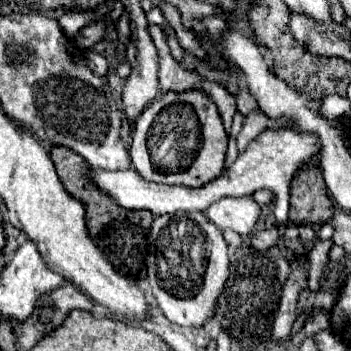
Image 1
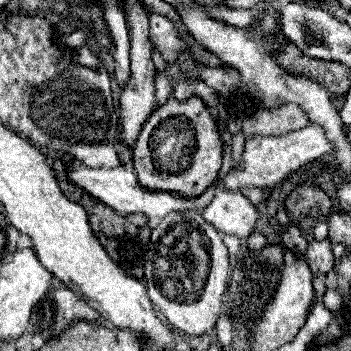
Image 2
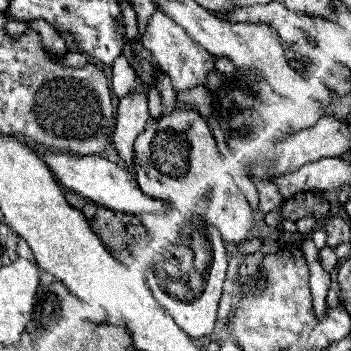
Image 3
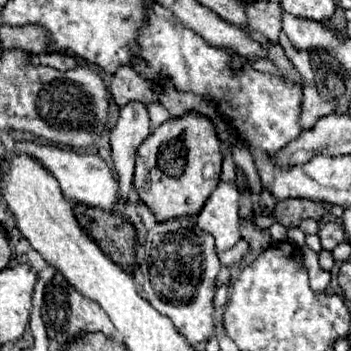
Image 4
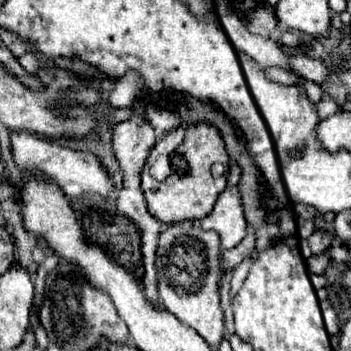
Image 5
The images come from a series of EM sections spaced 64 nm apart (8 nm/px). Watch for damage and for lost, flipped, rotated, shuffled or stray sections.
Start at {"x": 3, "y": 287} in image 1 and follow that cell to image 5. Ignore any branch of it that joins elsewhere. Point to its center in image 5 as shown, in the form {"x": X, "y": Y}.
{"x": 0, "y": 307}

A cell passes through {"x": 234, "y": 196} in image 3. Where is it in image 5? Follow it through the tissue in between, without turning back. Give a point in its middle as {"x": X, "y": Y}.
{"x": 227, "y": 218}

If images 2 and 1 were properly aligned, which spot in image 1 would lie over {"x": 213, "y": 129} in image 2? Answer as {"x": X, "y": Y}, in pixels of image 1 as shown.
{"x": 215, "y": 128}

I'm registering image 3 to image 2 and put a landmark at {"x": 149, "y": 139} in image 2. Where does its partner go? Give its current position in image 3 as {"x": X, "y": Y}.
{"x": 147, "y": 139}

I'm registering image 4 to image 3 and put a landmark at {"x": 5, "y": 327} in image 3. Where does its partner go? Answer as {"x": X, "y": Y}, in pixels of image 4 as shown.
{"x": 11, "y": 319}

